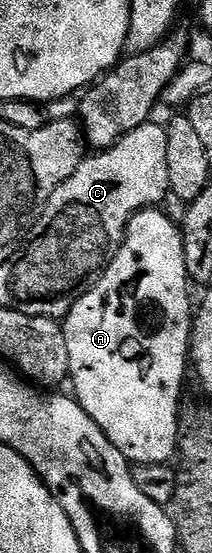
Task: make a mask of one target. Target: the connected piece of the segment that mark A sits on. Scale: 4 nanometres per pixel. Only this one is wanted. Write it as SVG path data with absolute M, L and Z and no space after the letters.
M146 209L137 212L129 222L129 228L125 231L125 241L121 244L119 253L109 263L109 267L101 275L100 281L89 290L86 295L78 299L77 304L71 308L69 314L63 320L65 340L67 341L67 353L69 354L69 379L73 383L72 394L75 396L81 408L86 411L103 429L103 433L123 453L130 464L139 463L169 463L177 455L177 441L179 438L179 412L182 410L181 386L187 379L187 364L189 361L189 334L193 328L194 300L189 300L189 287L191 280L187 273L187 265L183 261L183 241L181 229L176 222L173 223L161 212L161 209Z

